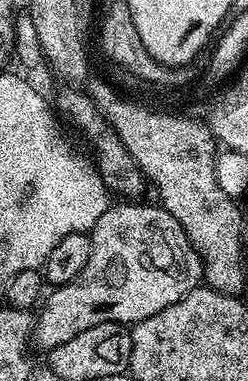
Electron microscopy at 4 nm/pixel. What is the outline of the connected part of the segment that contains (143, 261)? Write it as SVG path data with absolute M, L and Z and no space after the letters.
M112 203L97 218L89 233L91 249L85 270L73 282L52 287L46 293L39 316L37 312L33 320L34 347L56 348L69 338L77 338L89 326L101 326L101 322L133 326L200 287L203 263L181 222L158 203L127 203L131 204Z

